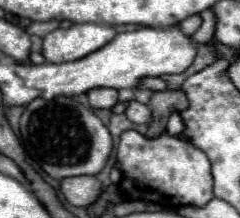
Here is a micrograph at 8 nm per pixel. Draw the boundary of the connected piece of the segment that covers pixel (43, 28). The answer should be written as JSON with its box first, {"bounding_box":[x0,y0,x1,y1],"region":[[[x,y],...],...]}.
{"bounding_box":[25,20,59,36],"region":[[[47,20],[47,22],[31,22],[25,30],[27,30],[29,34],[45,36],[45,34],[49,34],[49,32],[55,30],[55,28],[59,28],[59,22],[57,22],[57,20]]]}

